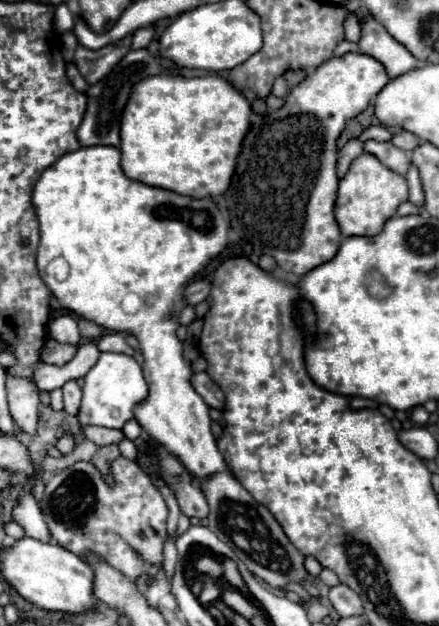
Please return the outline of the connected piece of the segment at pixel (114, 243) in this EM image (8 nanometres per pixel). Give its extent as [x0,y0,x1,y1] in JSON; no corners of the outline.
[32,146,310,588]

